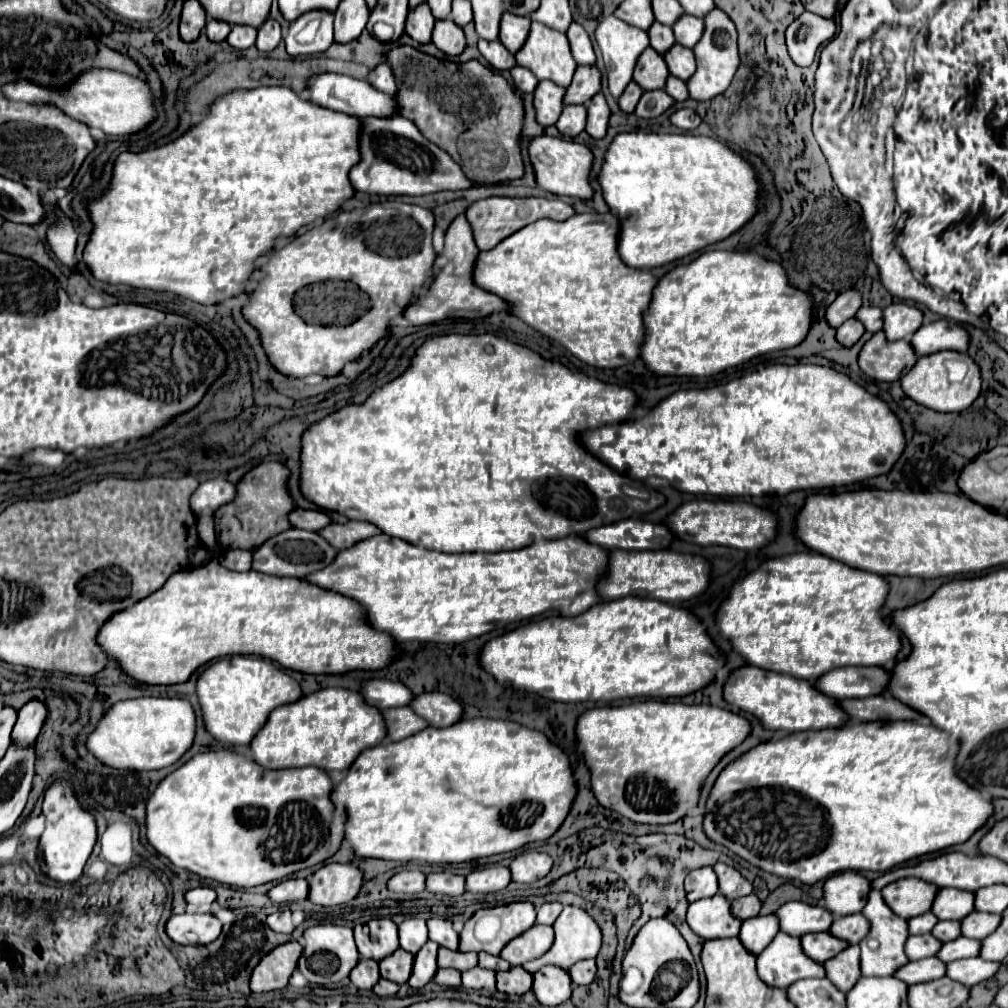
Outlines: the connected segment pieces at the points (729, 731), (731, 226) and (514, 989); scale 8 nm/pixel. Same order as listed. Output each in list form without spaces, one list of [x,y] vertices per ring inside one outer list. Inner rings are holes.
[[[635,701],[619,707],[595,707],[579,715],[575,725],[577,751],[583,755],[591,773],[591,791],[595,799],[619,815],[647,825],[665,825],[681,819],[697,805],[699,785],[713,765],[751,731],[747,719],[727,709],[711,705],[685,705],[671,701]]]
[[[619,133],[605,151],[597,183],[607,207],[617,215],[621,229],[617,251],[625,265],[633,269],[659,267],[683,259],[715,241],[729,237],[757,211],[757,179],[751,165],[727,145],[711,137],[659,135],[659,133]]]
[[[513,967],[505,973],[497,973],[497,991],[505,995],[523,995],[531,989],[531,973],[521,967]]]

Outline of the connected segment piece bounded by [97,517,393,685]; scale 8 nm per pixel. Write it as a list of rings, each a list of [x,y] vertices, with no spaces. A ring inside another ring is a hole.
[[[199,518],[197,532],[200,541],[216,552],[211,561],[177,571],[159,591],[123,611],[117,611],[99,627],[97,643],[101,651],[109,661],[115,661],[125,675],[147,685],[175,685],[187,681],[199,665],[225,655],[255,655],[301,673],[381,669],[391,661],[393,639],[381,631],[371,631],[371,627],[363,623],[363,611],[355,601],[333,591],[323,591],[295,577],[273,577],[257,571],[229,571],[218,562],[221,553],[216,545],[213,518]]]

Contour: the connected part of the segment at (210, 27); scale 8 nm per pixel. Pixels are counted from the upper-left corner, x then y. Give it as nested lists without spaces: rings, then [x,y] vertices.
[[[211,19],[211,21],[207,21],[207,25],[205,25],[205,33],[207,33],[207,37],[209,37],[211,41],[223,41],[229,31],[231,31],[231,25],[229,25],[229,23],[223,23],[223,21],[219,21],[219,19]]]

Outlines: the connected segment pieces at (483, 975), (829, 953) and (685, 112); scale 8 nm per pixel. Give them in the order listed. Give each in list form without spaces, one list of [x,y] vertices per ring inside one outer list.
[[[473,967],[469,971],[463,971],[461,979],[463,979],[465,989],[473,989],[473,991],[495,989],[495,971],[489,971],[489,969]]]
[[[807,933],[801,937],[801,947],[807,957],[811,957],[817,963],[823,963],[835,957],[839,951],[843,951],[847,943],[841,939],[835,939],[829,933]]]
[[[677,109],[675,113],[671,113],[669,121],[683,131],[693,131],[695,127],[699,127],[701,117],[693,109]]]

